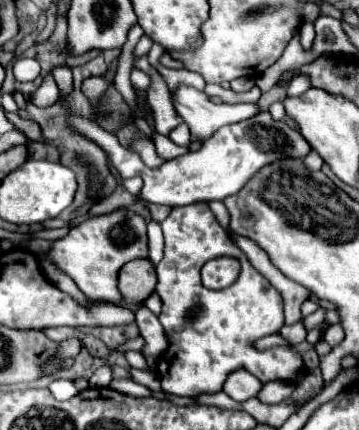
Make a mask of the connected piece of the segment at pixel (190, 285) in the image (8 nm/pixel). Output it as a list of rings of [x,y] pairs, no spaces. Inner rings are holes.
[[[194,203],[172,209],[162,223],[162,231],[166,247],[164,259],[155,268],[158,277],[155,290],[162,297],[160,323],[170,339],[168,351],[158,361],[162,391],[178,397],[218,393],[222,391],[226,377],[238,369],[250,371],[262,383],[298,377],[298,373],[304,371],[304,361],[292,347],[270,347],[264,351],[248,349],[252,341],[280,331],[284,323],[282,297],[250,265],[242,249],[228,239],[228,233],[220,227],[210,207],[206,203]],[[234,257],[238,257],[240,263]]]

